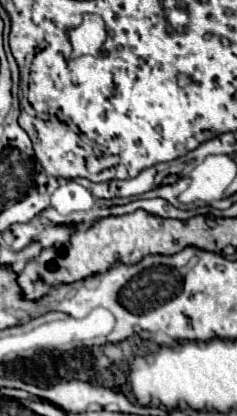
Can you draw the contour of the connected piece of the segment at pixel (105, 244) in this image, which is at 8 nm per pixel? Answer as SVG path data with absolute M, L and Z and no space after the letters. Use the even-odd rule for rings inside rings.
M135 211L129 215L121 215L121 217L105 217L105 219L99 219L87 231L77 229L71 235L71 241L43 249L37 259L27 263L23 271L17 273L17 285L21 287L21 295L27 301L37 301L45 297L57 285L69 285L85 277L91 277L95 273L103 273L117 263L135 265L147 255L175 255L185 247L197 247L205 251L221 249L215 229L211 229L205 223L205 217L201 215L189 221L161 219L145 211ZM97 233L105 235L105 241L101 241L101 245L97 245Z

